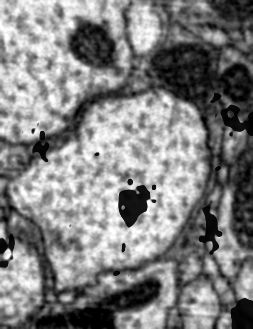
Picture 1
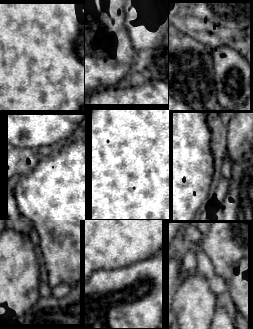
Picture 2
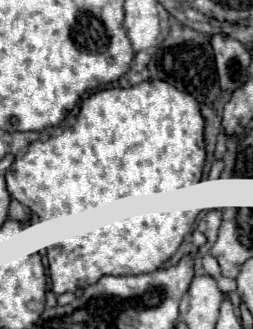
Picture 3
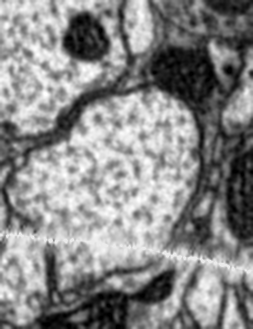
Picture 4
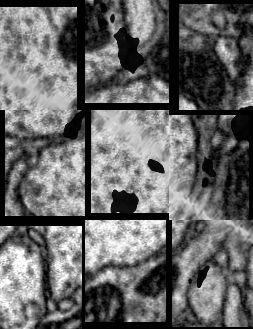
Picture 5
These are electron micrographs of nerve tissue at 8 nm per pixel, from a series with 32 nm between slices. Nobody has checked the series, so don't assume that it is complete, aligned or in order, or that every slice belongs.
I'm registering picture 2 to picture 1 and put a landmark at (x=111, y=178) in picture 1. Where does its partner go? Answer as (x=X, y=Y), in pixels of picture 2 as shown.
(x=118, y=178)

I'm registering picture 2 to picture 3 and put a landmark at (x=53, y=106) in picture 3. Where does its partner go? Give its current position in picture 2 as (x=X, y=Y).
(x=63, y=119)

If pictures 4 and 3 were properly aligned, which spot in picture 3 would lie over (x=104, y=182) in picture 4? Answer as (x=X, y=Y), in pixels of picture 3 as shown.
(x=107, y=174)

